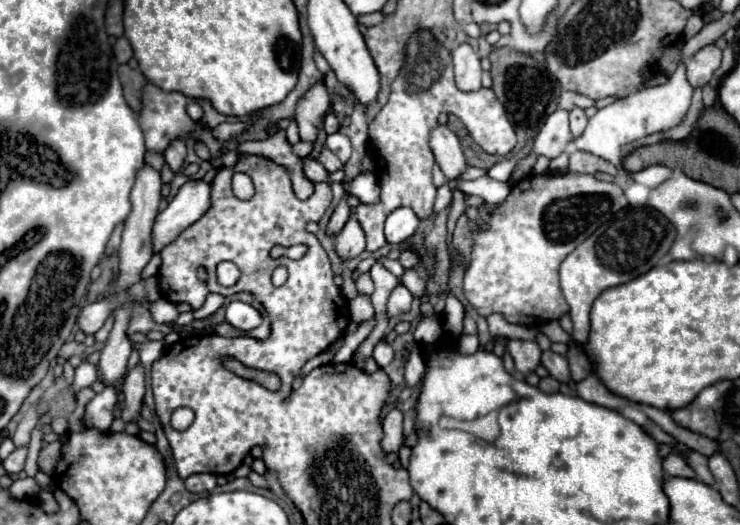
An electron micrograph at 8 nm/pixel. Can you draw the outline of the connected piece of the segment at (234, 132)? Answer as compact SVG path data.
M236 122L236 124L220 124L220 126L216 126L212 132L214 132L214 136L216 136L220 142L226 142L226 140L242 134L246 128L248 128L248 124Z

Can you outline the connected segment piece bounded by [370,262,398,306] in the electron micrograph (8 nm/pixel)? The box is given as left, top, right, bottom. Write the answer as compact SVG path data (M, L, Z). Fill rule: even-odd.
M378 262L372 266L370 276L372 276L372 280L374 280L376 288L378 288L378 296L384 294L384 306L386 306L390 292L398 286L398 278L396 278L392 272L388 272L388 270L386 270L382 264L378 264Z

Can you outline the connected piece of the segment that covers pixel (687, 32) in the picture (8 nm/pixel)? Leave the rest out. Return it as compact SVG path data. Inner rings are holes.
M694 14L694 16L688 20L686 28L684 28L684 38L686 38L686 40L692 38L694 34L698 34L698 32L702 30L702 26L704 26L704 18L698 16L698 14Z

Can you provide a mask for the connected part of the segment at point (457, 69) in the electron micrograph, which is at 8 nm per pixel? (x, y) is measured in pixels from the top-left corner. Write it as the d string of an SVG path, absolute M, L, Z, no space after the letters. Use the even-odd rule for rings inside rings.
M460 44L456 50L452 50L452 60L454 60L454 74L456 74L456 86L464 92L480 90L480 58L472 50L470 44Z

